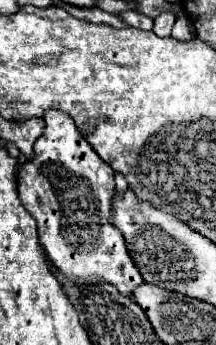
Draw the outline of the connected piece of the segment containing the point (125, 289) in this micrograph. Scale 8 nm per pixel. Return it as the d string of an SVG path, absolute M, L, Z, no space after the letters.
M53 108L43 114L43 120L45 132L35 142L35 156L19 170L19 196L25 210L37 220L39 240L51 264L69 282L103 280L131 298L143 278L129 258L121 232L109 224L113 168L93 152L67 112Z

